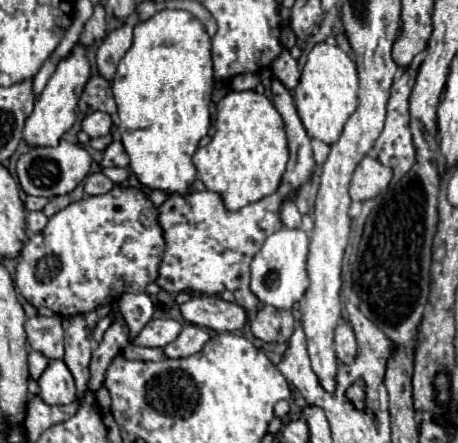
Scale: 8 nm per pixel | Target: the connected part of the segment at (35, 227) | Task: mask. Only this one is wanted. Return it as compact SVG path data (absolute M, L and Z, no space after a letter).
M29 212L27 214L27 226L33 234L39 234L47 224L47 216L43 212Z

